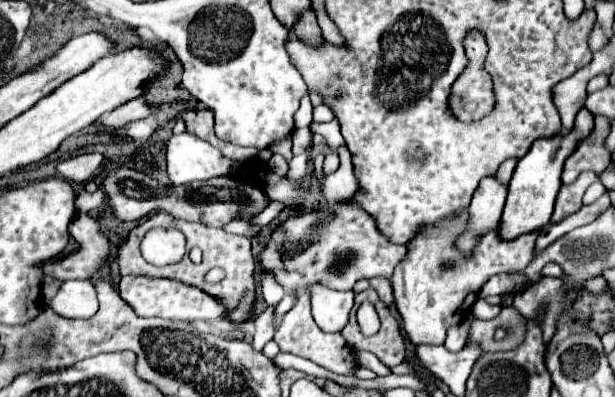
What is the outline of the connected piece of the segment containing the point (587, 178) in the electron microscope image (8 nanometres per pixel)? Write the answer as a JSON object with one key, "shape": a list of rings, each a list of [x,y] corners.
{"shape":[[[583,171],[573,183],[569,185],[561,185],[559,189],[559,195],[557,195],[557,201],[555,201],[555,211],[553,211],[553,217],[551,217],[551,223],[555,221],[561,221],[563,217],[575,213],[581,209],[581,197],[585,193],[585,189],[595,181],[595,173],[593,171]]]}

